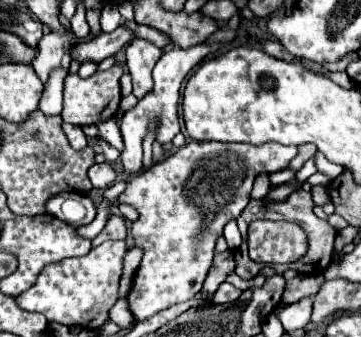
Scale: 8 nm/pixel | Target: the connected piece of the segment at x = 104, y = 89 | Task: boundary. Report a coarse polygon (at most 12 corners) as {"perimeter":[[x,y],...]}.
{"perimeter":[[121,67],[67,75],[61,117],[97,125],[119,105]]}

